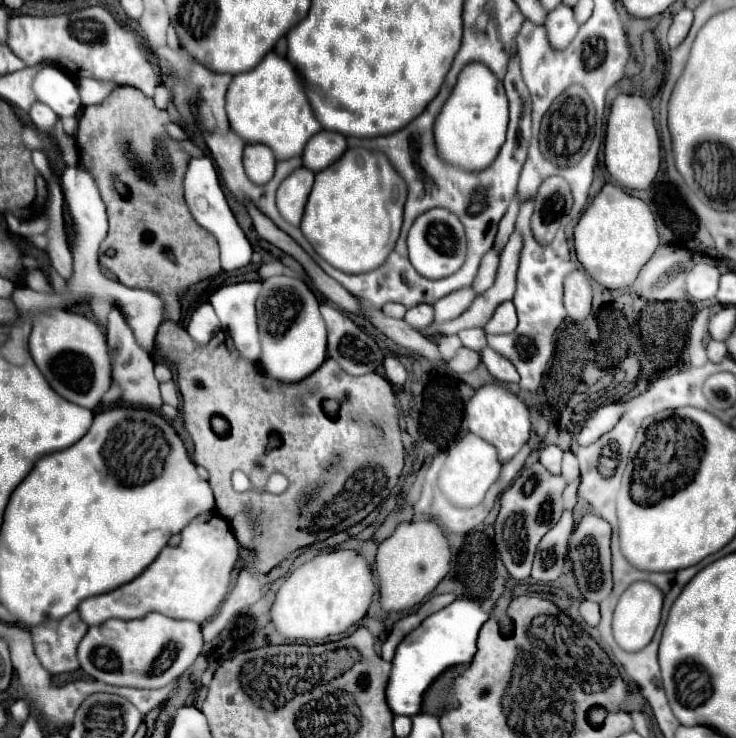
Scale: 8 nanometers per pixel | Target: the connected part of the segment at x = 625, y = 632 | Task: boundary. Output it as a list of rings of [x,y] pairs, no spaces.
[[[636,581],[632,583],[620,597],[618,607],[614,611],[614,623],[612,623],[612,631],[614,631],[614,639],[616,643],[624,649],[624,651],[638,651],[644,649],[652,637],[656,627],[660,625],[660,613],[662,613],[662,605],[664,605],[664,593],[650,581]]]

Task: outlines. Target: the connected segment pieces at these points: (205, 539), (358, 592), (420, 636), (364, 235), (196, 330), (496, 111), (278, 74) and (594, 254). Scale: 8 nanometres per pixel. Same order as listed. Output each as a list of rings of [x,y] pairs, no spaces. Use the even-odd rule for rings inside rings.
[[[214,511],[202,513],[200,517],[192,519],[190,525],[182,531],[180,545],[178,547],[164,547],[162,553],[156,557],[156,561],[140,577],[136,577],[134,581],[130,581],[130,583],[126,583],[110,593],[84,599],[78,605],[80,617],[88,625],[102,625],[104,621],[108,621],[112,617],[116,617],[116,619],[140,619],[146,613],[158,611],[158,613],[172,617],[172,619],[190,619],[196,623],[204,623],[218,613],[220,605],[224,603],[224,599],[230,591],[232,569],[238,561],[238,551],[240,551],[240,543],[236,541],[230,523]]]
[[[352,549],[324,551],[298,569],[282,583],[272,605],[272,623],[290,643],[324,643],[334,635],[356,625],[368,611],[376,585],[368,561]]]
[[[456,599],[442,611],[424,619],[404,641],[398,645],[392,673],[386,687],[386,699],[394,715],[416,715],[422,707],[422,695],[430,683],[448,667],[470,663],[476,653],[476,637],[480,627],[488,621],[488,613],[472,599]]]
[[[348,149],[342,159],[316,173],[302,217],[302,233],[318,255],[344,273],[366,273],[380,267],[394,249],[406,203],[404,179],[384,153]]]
[[[202,303],[194,313],[192,313],[192,319],[188,323],[188,329],[190,329],[190,335],[196,343],[208,343],[214,333],[218,331],[220,327],[220,321],[212,309],[210,303]]]
[[[468,63],[458,77],[452,95],[444,103],[436,125],[434,137],[440,157],[452,165],[460,165],[468,171],[486,169],[494,159],[506,139],[508,125],[508,99],[502,81],[482,63]]]
[[[270,51],[256,69],[232,79],[226,93],[226,113],[230,127],[246,143],[268,145],[278,161],[298,157],[308,139],[320,131],[320,123],[312,117],[312,105],[308,105],[308,97],[304,97],[298,73],[286,57],[280,57],[274,51]]]
[[[606,183],[580,217],[574,231],[574,245],[578,261],[594,281],[602,283],[606,289],[622,289],[636,281],[642,265],[654,255],[658,247],[656,221],[642,199]]]

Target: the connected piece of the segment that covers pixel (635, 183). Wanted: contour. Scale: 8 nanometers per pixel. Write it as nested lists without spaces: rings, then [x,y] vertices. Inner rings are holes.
[[[620,93],[612,107],[606,127],[606,169],[626,189],[648,189],[660,169],[660,139],[648,101],[640,95]]]

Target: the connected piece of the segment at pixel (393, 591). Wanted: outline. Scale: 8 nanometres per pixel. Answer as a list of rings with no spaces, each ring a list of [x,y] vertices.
[[[434,521],[400,523],[396,531],[380,543],[376,553],[376,575],[380,581],[380,605],[386,613],[406,611],[430,595],[450,571],[450,545],[444,531]]]

